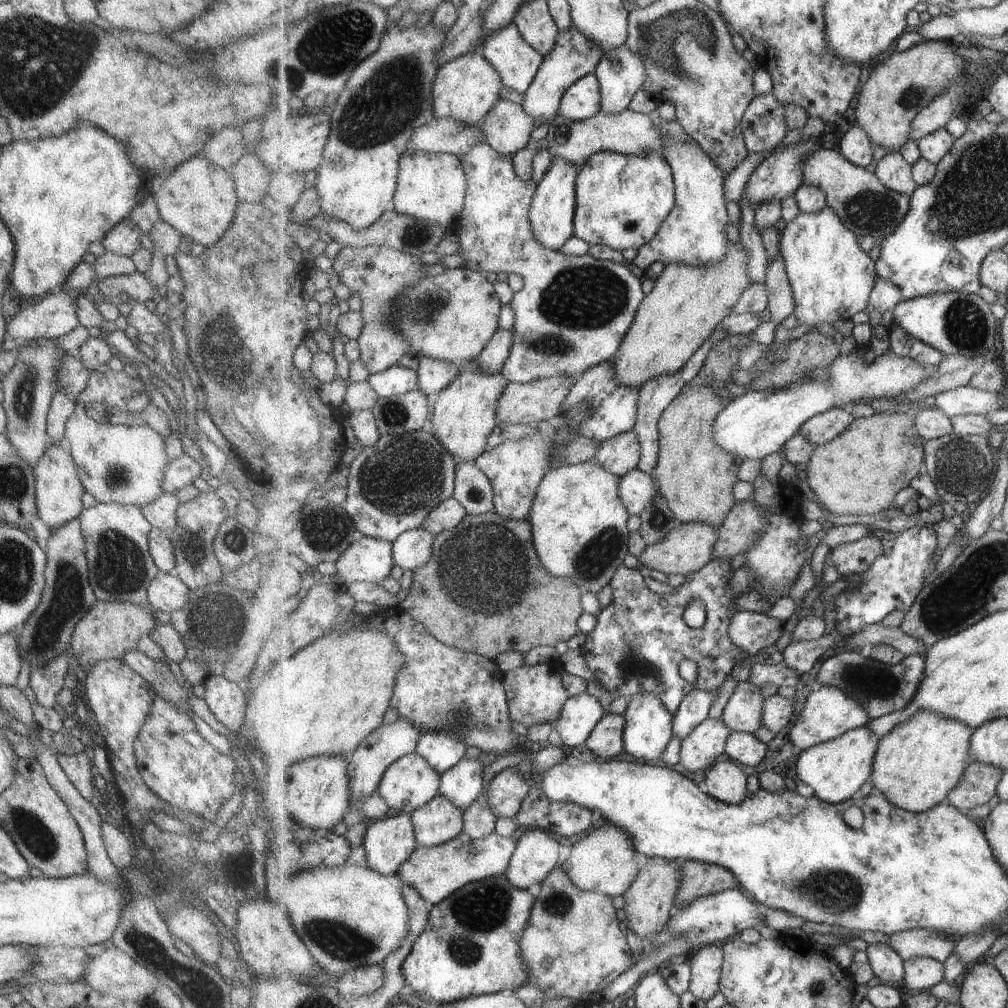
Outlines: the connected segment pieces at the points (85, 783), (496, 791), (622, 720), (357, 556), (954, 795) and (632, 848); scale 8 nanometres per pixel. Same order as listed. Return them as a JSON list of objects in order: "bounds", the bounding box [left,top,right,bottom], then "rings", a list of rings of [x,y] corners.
[{"bounds":[56,751,94,801],"rings":[[[85,751],[68,755],[57,753],[56,759],[68,782],[74,786],[74,790],[83,799],[89,801],[91,792],[93,792],[93,783],[91,784],[91,782],[93,782],[94,774],[91,771],[91,761],[85,753]]]},{"bounds":[488,767,531,818],"rings":[[[517,767],[504,768],[490,784],[488,795],[490,796],[491,808],[497,813],[497,816],[506,816],[507,818],[516,817],[522,809],[525,798],[529,796],[531,782]]]},{"bounds":[585,713,626,761],"rings":[[[608,713],[593,729],[591,736],[585,743],[597,756],[605,761],[617,758],[625,751],[624,730],[626,729],[626,716],[624,713]]]},{"bounds":[334,535,394,588],"rings":[[[363,535],[356,540],[335,563],[337,574],[334,580],[342,588],[353,582],[375,582],[381,584],[393,570],[394,543]]]},{"bounds":[949,759,1006,812],"rings":[[[974,759],[962,781],[949,793],[949,803],[962,812],[987,804],[998,793],[999,783],[1006,772],[1003,767]]]},{"bounds":[561,824,641,898],"rings":[[[610,824],[594,829],[571,847],[569,858],[561,866],[567,869],[568,875],[584,889],[594,890],[613,898],[623,896],[641,872],[637,862],[639,852],[633,837],[617,825]]]}]

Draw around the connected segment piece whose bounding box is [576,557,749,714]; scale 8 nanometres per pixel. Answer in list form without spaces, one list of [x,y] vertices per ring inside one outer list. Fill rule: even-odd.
[[[719,557],[706,564],[701,570],[691,573],[685,577],[682,585],[678,586],[673,592],[655,593],[651,592],[645,584],[643,574],[639,569],[627,568],[621,565],[615,576],[610,582],[613,590],[613,600],[611,604],[601,610],[597,616],[595,628],[587,633],[586,641],[577,647],[580,654],[585,658],[585,662],[591,671],[595,672],[609,695],[630,696],[632,698],[637,693],[655,693],[662,698],[665,706],[675,714],[687,696],[697,688],[702,691],[713,692],[725,682],[725,678],[731,674],[733,666],[737,662],[745,661],[748,652],[737,646],[730,637],[730,624],[732,617],[741,613],[737,608],[737,594],[731,588],[731,580],[735,576],[735,569],[741,567],[737,557],[732,560],[729,557]],[[699,596],[708,608],[708,615],[705,624],[693,626],[686,616],[689,601]],[[683,660],[693,660],[698,666],[698,675],[695,684],[687,682],[679,674],[679,664]]]

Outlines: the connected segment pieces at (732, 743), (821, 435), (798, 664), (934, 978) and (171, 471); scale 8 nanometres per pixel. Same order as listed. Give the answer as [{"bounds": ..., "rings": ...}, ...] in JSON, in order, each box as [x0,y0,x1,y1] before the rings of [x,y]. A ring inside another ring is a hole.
[{"bounds":[726,731,767,769],"rings":[[[733,731],[726,742],[726,758],[739,762],[745,769],[759,766],[767,756],[767,743],[761,742],[755,734]]]},{"bounds":[798,405,856,445],"rings":[[[851,405],[829,409],[823,414],[814,416],[802,426],[798,432],[814,445],[822,445],[831,442],[839,434],[846,431],[849,425],[856,419],[851,414]]]},{"bounds":[784,630,841,674],"rings":[[[837,630],[824,634],[815,640],[793,641],[784,648],[784,662],[801,674],[811,672],[815,664],[823,658],[823,654],[837,646],[837,637],[841,636]]]},{"bounds":[903,957,945,991],"rings":[[[911,957],[905,962],[903,985],[911,990],[929,991],[945,978],[945,963],[931,957]]]},{"bounds":[162,454,201,494],"rings":[[[182,454],[168,463],[162,474],[162,489],[165,493],[174,494],[184,486],[192,484],[199,476],[201,466],[192,457]]]}]

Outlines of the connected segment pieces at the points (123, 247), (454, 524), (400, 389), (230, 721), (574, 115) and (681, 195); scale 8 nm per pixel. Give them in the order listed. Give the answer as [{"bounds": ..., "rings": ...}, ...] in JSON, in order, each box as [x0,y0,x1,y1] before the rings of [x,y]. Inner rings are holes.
[{"bounds":[101,216,141,257],"rings":[[[127,216],[103,235],[101,244],[109,253],[129,257],[134,250],[140,247],[141,234],[140,228]]]},{"bounds":[425,496,470,536],"rings":[[[454,496],[437,505],[435,510],[428,514],[425,528],[435,536],[443,531],[457,528],[470,512]]]},{"bounds":[369,363,419,398],"rings":[[[397,363],[387,370],[370,374],[369,382],[380,398],[389,398],[419,388],[419,375],[417,371]]]},{"bounds":[203,675,246,731],"rings":[[[207,675],[203,681],[203,702],[219,724],[229,731],[237,731],[242,725],[246,698],[242,685],[227,680],[223,675]]]},{"bounds":[558,74,602,121],"rings":[[[588,74],[570,86],[563,95],[558,114],[570,121],[584,121],[602,110],[598,75]]]},{"bounds":[632,111,729,271],"rings":[[[657,111],[647,114],[655,120],[656,125],[662,133],[662,140],[666,143],[666,159],[670,162],[674,170],[676,182],[676,205],[669,217],[663,222],[658,233],[646,245],[637,250],[638,253],[632,264],[649,271],[649,266],[659,260],[666,265],[670,262],[683,261],[692,265],[712,265],[718,263],[724,254],[727,254],[727,222],[729,222],[729,212],[727,212],[727,198],[725,198],[724,174],[717,166],[716,162],[704,151],[704,148],[684,129],[684,126],[677,120],[665,121],[660,119]]]}]

